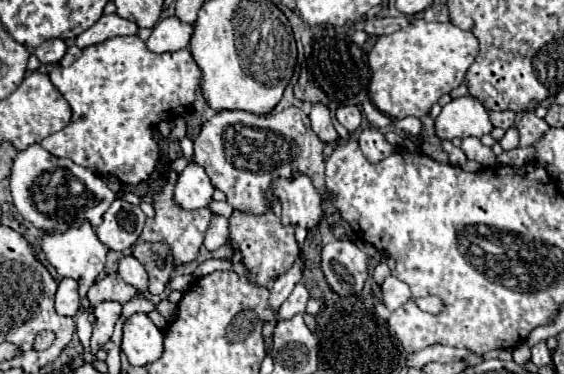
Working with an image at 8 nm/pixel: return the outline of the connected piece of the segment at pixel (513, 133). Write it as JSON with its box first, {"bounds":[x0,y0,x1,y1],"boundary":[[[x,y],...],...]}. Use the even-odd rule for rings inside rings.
{"bounds":[500,127,518,151],"boundary":[[[510,127],[510,129],[506,131],[506,135],[504,135],[504,139],[500,141],[500,145],[502,145],[504,151],[516,149],[516,147],[518,147],[518,131],[516,131],[514,127]]]}

